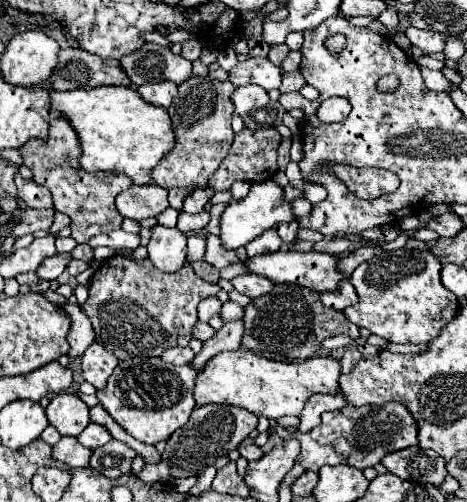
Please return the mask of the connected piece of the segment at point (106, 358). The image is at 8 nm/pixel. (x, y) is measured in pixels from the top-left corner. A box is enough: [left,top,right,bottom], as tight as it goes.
[82,344,117,388]

